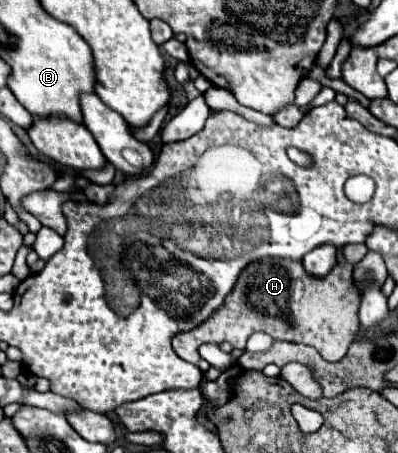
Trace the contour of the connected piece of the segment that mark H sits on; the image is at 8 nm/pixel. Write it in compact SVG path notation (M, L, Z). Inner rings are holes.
M349 244L343 246L343 254L347 264L337 264L331 270L331 276L323 280L315 280L303 272L301 262L295 264L291 260L261 260L259 264L251 264L247 272L235 284L235 292L227 296L227 304L215 318L205 320L199 328L191 332L181 332L175 336L173 350L187 362L199 366L203 370L203 358L199 354L201 344L221 344L229 342L237 350L245 350L245 342L253 332L265 332L273 340L285 342L301 342L313 346L325 360L337 362L337 352L343 354L343 328L347 332L347 320L359 318L359 290L351 276L351 266L359 262L367 254L365 244ZM295 284L303 284L303 296L295 302Z

